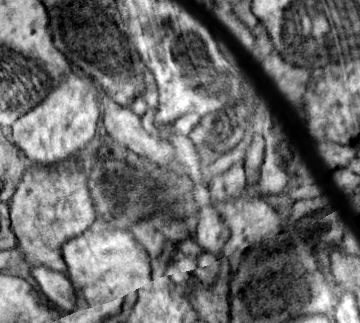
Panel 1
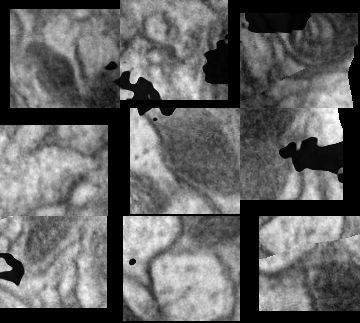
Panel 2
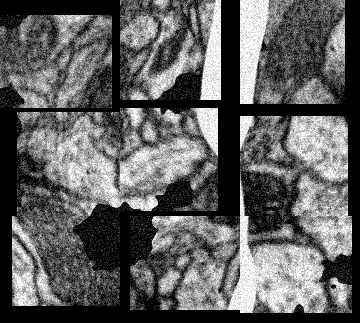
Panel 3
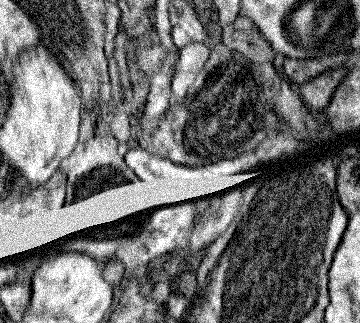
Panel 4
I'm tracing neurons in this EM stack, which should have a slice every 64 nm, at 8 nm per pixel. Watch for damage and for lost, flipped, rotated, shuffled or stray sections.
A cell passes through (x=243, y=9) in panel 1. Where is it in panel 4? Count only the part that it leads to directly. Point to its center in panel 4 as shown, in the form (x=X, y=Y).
(x=240, y=36)

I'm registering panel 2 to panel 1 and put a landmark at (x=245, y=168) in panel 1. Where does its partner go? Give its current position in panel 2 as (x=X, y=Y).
(x=59, y=289)

